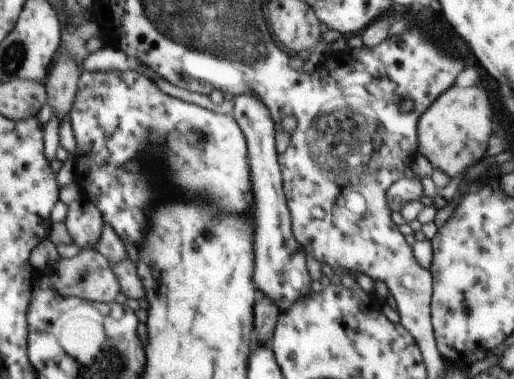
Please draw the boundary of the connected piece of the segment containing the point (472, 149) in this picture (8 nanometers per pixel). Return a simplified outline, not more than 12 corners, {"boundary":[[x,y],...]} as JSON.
{"boundary":[[452,84],[421,113],[417,153],[455,177],[483,157],[491,107]]}

